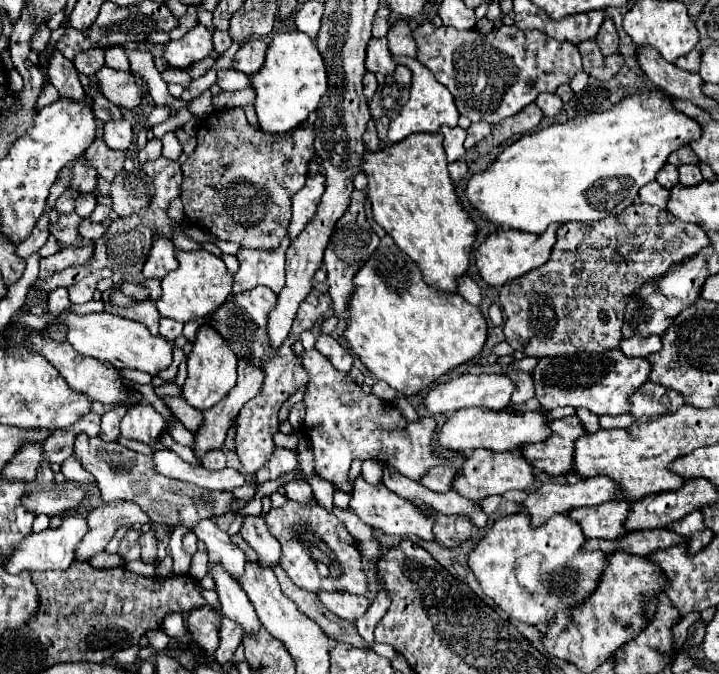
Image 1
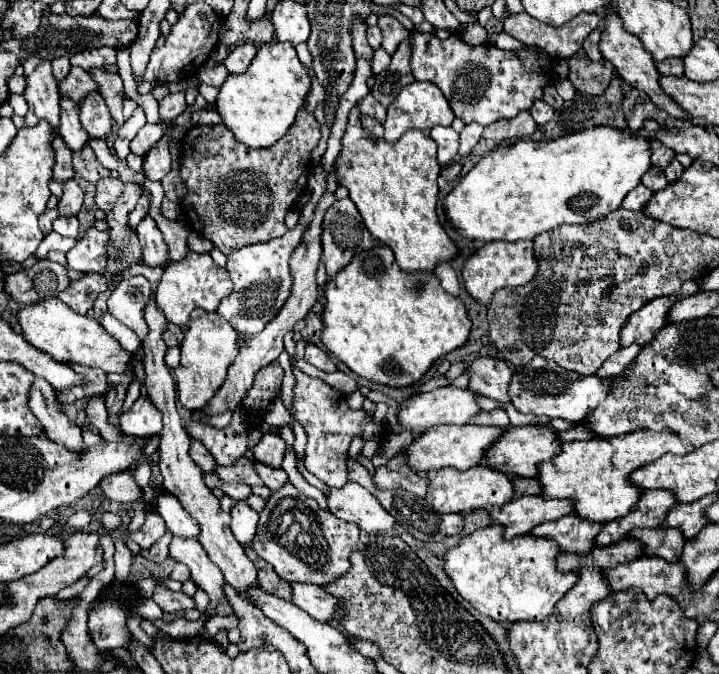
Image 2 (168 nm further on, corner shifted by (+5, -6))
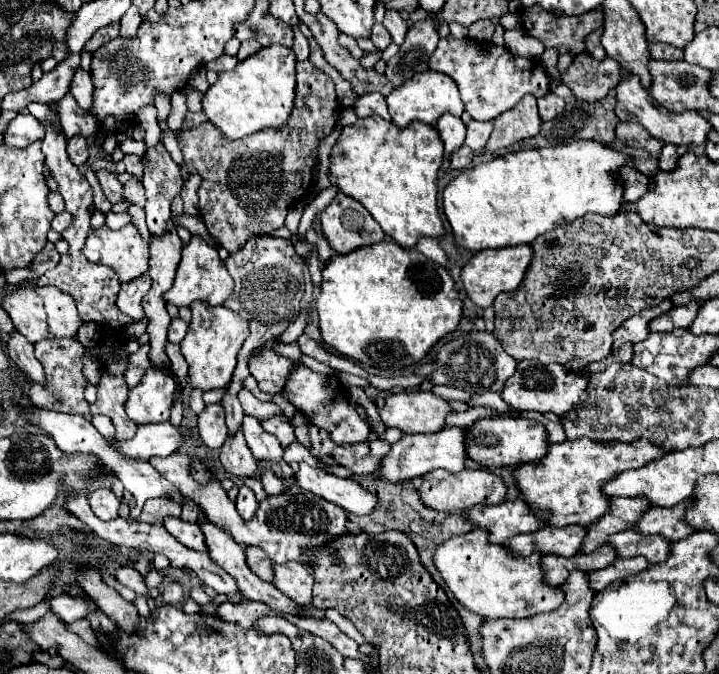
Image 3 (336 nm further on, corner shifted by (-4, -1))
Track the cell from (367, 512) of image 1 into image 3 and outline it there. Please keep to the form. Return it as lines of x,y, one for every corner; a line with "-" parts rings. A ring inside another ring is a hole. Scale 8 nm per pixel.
305,462
299,464
299,472
295,474
295,478
303,490
329,500
351,514
371,514
379,502
379,498
365,490
359,482
333,476
319,468
311,468

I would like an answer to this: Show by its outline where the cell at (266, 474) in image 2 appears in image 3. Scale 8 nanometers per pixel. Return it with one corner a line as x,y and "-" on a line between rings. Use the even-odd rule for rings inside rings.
253,416
243,418
243,434
245,434
247,446
253,452
255,460
273,462
273,464
279,464
283,460
281,444
277,442
275,436
267,434
263,430
263,426
261,426
261,422
257,418
253,418

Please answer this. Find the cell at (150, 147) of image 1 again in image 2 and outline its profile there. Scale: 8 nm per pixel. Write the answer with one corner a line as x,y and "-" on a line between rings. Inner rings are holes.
130,183
124,187
124,193
120,195
112,211
106,215
112,245
124,253
124,259
134,261
134,265
142,265
142,247
138,243
138,235
128,225
128,213
134,209
138,199
140,199
138,185

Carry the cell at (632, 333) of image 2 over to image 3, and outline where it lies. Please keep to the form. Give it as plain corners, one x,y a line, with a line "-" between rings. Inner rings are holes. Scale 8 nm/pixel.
665,300
665,302
661,302
659,306
653,306
653,308
649,308
649,310
643,310
643,312
639,312
639,314
631,316
627,322
623,322
623,324
615,330
615,334
613,334
613,350
621,348
625,342
633,342
633,344
635,344
635,342
641,342
641,340
649,338
649,334
651,334
649,322
651,322
653,318
661,316
663,312
669,312
671,308
673,308
671,300

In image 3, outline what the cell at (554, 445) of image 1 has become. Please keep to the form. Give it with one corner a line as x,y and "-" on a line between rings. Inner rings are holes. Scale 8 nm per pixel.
483,418
467,428
467,454
485,468
517,468
521,464
537,462
549,450
547,430
541,422
527,418

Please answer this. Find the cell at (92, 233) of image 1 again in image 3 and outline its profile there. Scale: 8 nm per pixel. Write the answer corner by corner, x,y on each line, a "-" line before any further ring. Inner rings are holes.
67,210
65,212
61,212
61,214
57,214
55,218
53,218
53,230
55,232
63,232
65,228
69,228
69,222
73,220
73,214
67,214

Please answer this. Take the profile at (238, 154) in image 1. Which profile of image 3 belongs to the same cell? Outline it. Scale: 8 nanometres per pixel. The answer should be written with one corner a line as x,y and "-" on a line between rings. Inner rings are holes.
309,60
297,62
297,96
293,114
281,130
263,130
243,140
227,140
211,122
191,130
179,130
179,148
189,172
201,174
199,214
209,234
229,254
249,238
269,234
285,226
289,208
309,192
319,144
337,124
339,102
329,76

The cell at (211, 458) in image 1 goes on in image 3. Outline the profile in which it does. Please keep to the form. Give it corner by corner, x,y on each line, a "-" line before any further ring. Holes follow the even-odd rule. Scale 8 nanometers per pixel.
207,404
207,408
199,416
199,436
211,450
219,450
223,446
227,438
227,424
221,404

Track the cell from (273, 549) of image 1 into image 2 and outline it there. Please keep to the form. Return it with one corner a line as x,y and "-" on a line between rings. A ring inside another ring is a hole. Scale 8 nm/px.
238,501
232,511
232,533
234,537
240,541
240,545
248,545
254,535
256,535
256,525
258,525
258,513
246,503
246,501

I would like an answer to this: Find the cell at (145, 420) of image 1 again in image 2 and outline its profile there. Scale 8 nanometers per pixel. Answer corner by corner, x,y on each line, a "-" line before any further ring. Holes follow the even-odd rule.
140,395
130,411
120,417
120,429
124,435
134,437
154,437
162,431
162,413
152,405
152,401

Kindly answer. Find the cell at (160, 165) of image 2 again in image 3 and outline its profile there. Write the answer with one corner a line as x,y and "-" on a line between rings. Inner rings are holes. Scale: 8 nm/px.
161,142
145,152
143,166
143,186
147,194
147,226
153,236
161,236
165,234
167,220
171,218
171,200
179,194
183,178
177,162
171,158
171,154

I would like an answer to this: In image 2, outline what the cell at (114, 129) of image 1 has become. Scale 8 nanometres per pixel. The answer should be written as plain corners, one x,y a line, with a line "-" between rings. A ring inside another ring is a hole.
88,93
80,101
80,123
84,125
84,129
88,131
90,137
104,139
112,131
114,119
110,115
108,105
104,103
104,99
100,95

